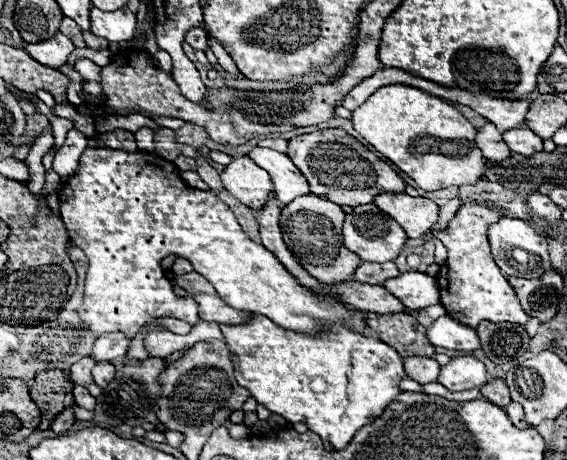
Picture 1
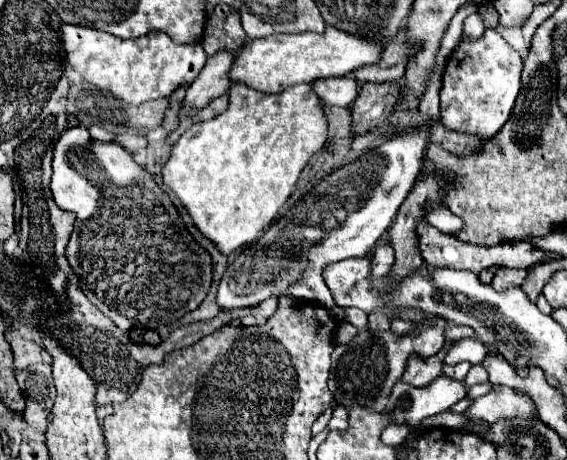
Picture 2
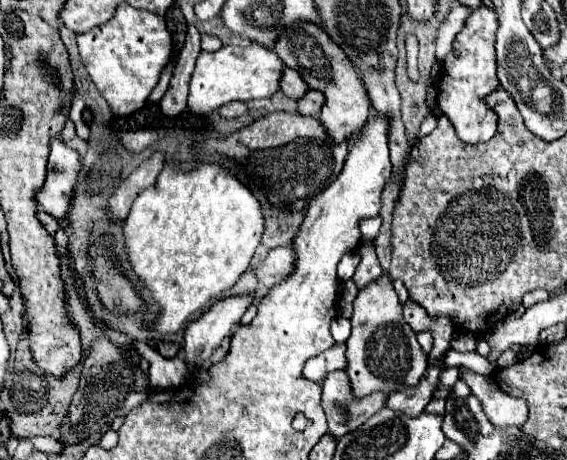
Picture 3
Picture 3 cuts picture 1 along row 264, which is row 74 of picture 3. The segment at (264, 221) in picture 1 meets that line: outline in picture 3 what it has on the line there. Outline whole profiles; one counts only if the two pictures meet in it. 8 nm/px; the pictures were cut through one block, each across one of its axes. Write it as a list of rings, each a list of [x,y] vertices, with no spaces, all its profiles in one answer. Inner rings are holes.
[[[286,68],[286,70],[284,70],[284,76],[282,76],[282,86],[280,86],[280,90],[282,90],[288,98],[298,100],[298,98],[302,98],[302,96],[308,92],[308,84],[302,80],[302,76],[300,76],[296,70]]]

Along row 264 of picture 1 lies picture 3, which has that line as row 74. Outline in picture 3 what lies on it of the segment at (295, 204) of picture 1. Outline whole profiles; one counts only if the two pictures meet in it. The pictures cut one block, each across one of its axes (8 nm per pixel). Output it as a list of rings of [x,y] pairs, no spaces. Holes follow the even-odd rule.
[[[294,22],[278,36],[274,50],[288,68],[298,70],[302,78],[306,78],[312,90],[322,90],[326,94],[326,106],[318,118],[324,122],[330,138],[334,138],[334,142],[344,138],[354,140],[370,116],[370,100],[358,70],[354,70],[354,64],[346,58],[346,54],[342,54],[342,48],[336,46],[318,24]]]

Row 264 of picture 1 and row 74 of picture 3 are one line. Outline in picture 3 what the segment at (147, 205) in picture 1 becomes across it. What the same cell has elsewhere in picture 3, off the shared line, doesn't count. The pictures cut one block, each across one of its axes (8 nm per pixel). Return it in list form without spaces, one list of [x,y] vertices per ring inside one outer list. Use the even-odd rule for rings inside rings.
[[[118,6],[110,22],[90,32],[78,34],[76,38],[80,58],[94,86],[106,98],[106,102],[110,102],[110,108],[120,116],[138,112],[146,104],[172,56],[172,38],[166,28],[166,20],[158,14],[132,6]],[[252,42],[246,48],[240,46],[222,46],[216,52],[202,52],[196,62],[196,70],[190,82],[190,96],[188,96],[188,110],[192,114],[208,114],[218,110],[226,102],[234,100],[256,100],[256,98],[270,98],[274,92],[280,90],[280,78],[284,72],[284,62],[280,56],[258,42]]]

